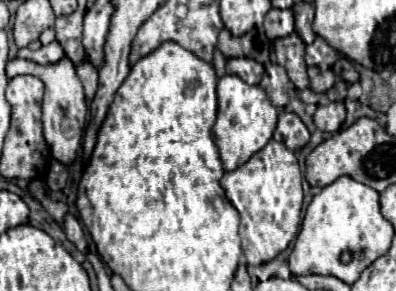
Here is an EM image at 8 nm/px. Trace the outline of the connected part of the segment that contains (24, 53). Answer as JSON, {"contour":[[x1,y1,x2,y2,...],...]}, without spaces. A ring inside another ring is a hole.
{"contour":[[56,40,50,42,48,46,42,46,42,48,36,50,36,52,32,52,30,48,20,48,20,50,18,50,18,58,24,58,24,60,36,62,36,64,54,64,54,62,58,62,62,56,64,56,64,50,62,50,62,46,60,46]]}

